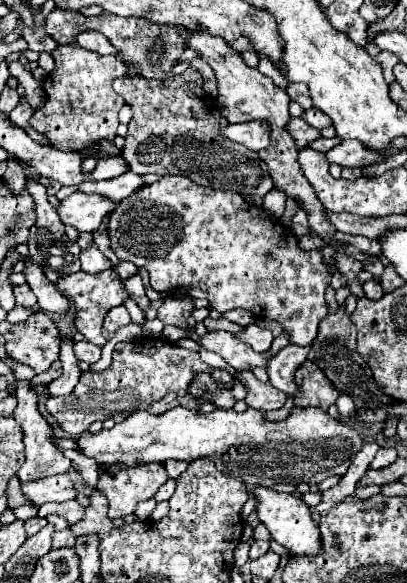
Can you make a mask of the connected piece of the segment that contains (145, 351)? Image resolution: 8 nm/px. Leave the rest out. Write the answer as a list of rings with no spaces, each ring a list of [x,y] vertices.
[[[143,338],[135,342],[117,342],[113,352],[113,362],[103,372],[83,372],[75,390],[67,396],[51,396],[45,402],[47,412],[57,420],[63,432],[77,438],[77,434],[85,432],[91,422],[113,418],[115,422],[123,422],[129,414],[143,408],[151,414],[163,414],[175,406],[199,410],[203,400],[189,392],[189,384],[193,378],[205,372],[215,378],[225,390],[233,388],[233,376],[227,370],[211,368],[201,358],[199,352],[185,350],[177,344],[169,344],[167,338]]]

